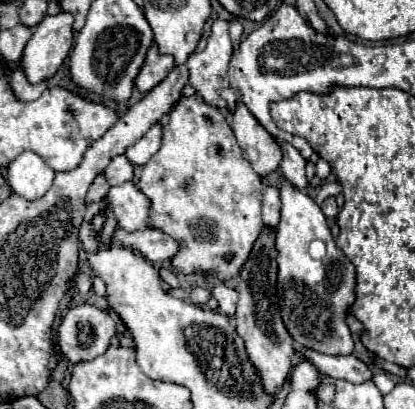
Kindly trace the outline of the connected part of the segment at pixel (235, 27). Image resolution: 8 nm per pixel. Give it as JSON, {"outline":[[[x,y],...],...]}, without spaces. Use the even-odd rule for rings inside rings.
{"outline":[[[233,18],[233,20],[229,22],[229,34],[231,34],[233,48],[237,50],[237,48],[239,48],[239,42],[241,42],[241,34],[243,34],[243,24],[241,24],[237,18]]]}

